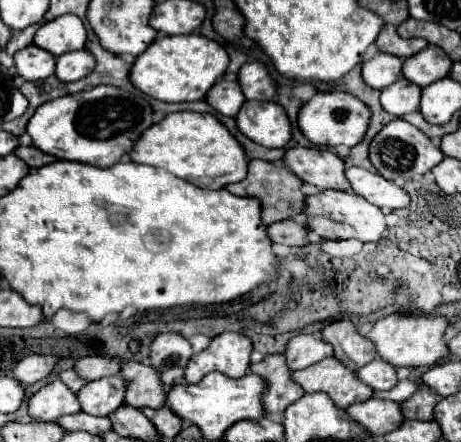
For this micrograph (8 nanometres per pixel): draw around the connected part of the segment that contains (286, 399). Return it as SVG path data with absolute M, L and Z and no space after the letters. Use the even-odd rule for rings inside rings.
M271 354L263 362L253 364L249 370L263 376L269 384L269 390L263 396L267 414L283 412L289 404L297 402L305 394L303 388L291 380L291 368L287 368L283 354Z

